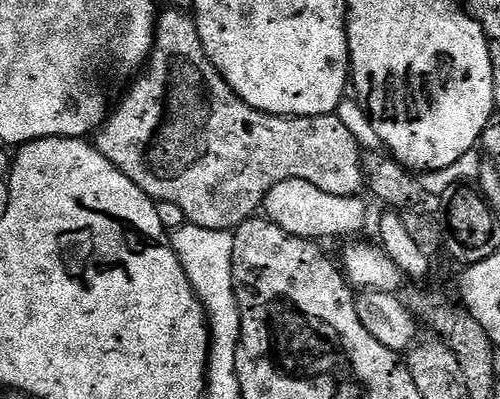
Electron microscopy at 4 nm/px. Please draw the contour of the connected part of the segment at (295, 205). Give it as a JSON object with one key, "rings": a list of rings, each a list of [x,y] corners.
{"rings":[[[288,179],[269,188],[265,195],[263,215],[269,222],[279,225],[279,229],[300,239],[316,240],[317,235],[337,239],[340,235],[357,235],[364,229],[369,219],[369,207],[361,198],[360,194],[323,193],[323,189],[311,185],[311,181]]]}

